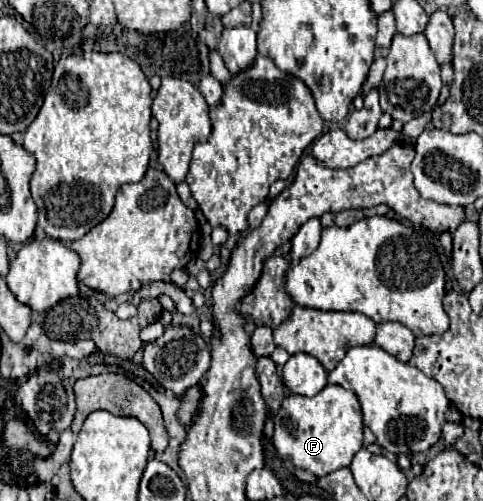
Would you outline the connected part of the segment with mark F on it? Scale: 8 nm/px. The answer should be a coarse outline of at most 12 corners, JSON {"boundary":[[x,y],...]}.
{"boundary":[[340,385],[288,395],[282,459],[316,477],[362,449],[358,397]]}

